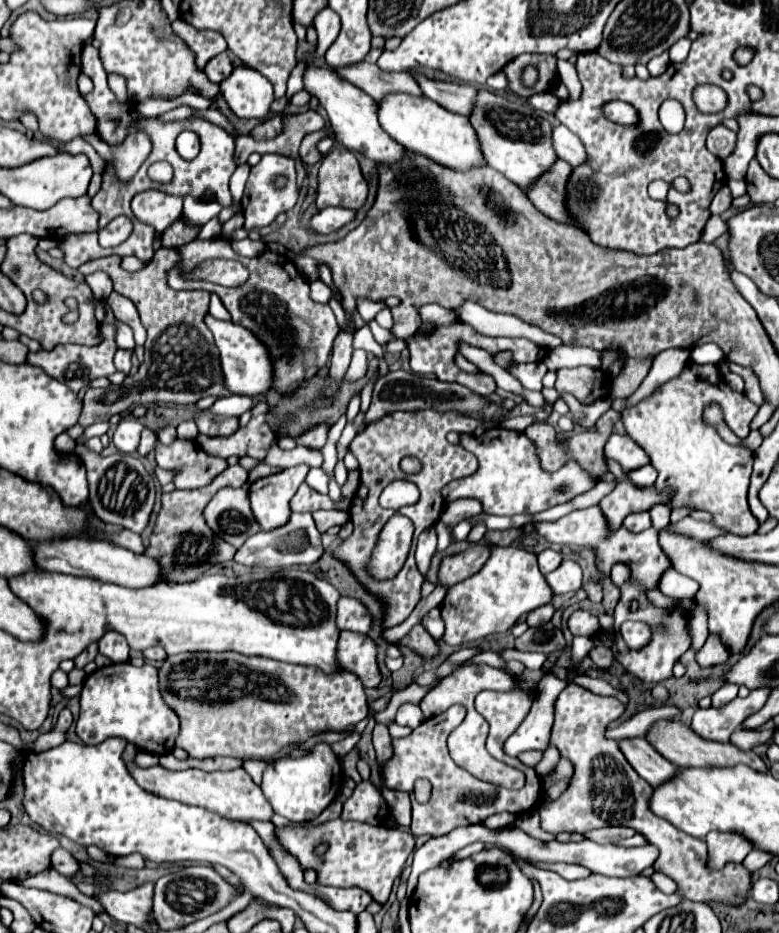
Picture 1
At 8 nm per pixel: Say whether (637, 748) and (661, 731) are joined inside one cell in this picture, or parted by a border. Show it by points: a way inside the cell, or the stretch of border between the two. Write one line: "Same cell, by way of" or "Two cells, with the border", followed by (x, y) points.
Two cells, with the border (645, 738), (653, 746), (653, 749), (656, 749), (665, 759), (667, 759), (667, 761), (670, 761), (671, 763), (674, 763), (676, 766), (678, 766)

